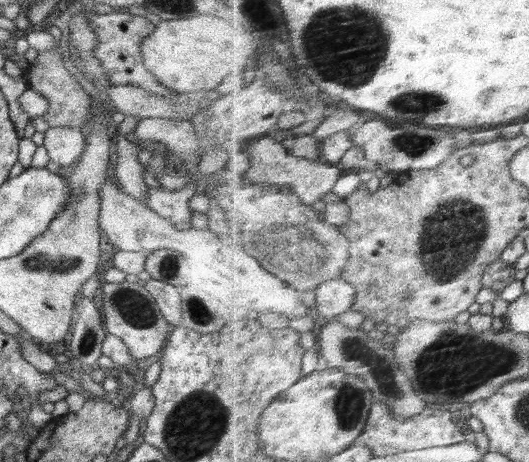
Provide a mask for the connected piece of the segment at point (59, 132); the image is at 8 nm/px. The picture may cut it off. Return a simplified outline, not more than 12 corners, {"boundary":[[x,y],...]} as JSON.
{"boundary":[[53,127],[43,142],[51,162],[71,166],[85,147],[84,132]]}

